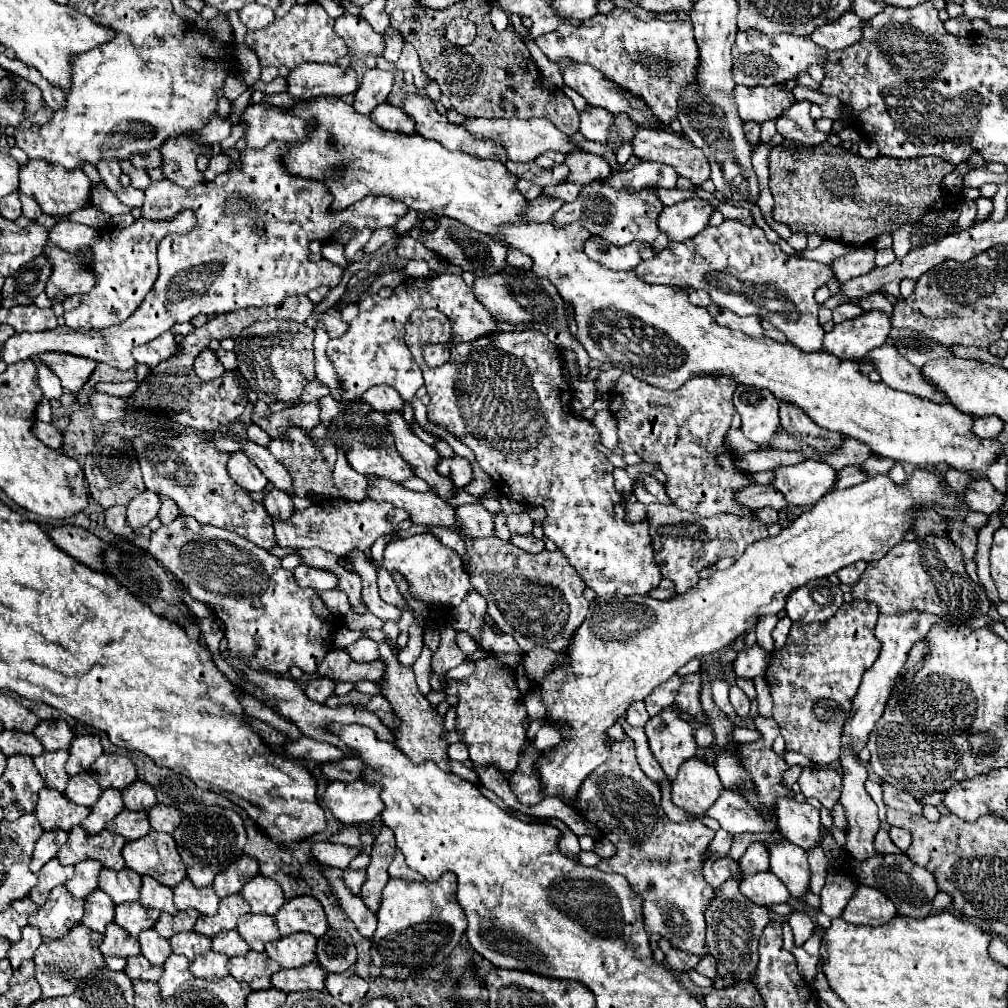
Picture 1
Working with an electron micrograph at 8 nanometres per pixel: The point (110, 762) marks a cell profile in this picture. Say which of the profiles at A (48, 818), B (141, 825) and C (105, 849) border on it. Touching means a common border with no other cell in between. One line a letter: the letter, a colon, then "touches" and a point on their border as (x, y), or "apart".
A: apart
B: apart
C: apart

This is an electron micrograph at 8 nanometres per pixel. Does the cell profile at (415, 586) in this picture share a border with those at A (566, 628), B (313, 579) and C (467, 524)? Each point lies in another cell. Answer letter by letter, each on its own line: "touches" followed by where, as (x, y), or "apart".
A: touches (468, 575)
B: apart
C: apart

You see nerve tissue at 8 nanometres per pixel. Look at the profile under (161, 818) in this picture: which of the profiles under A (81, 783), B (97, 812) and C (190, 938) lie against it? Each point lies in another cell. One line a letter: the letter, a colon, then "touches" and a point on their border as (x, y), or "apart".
A: apart
B: apart
C: apart

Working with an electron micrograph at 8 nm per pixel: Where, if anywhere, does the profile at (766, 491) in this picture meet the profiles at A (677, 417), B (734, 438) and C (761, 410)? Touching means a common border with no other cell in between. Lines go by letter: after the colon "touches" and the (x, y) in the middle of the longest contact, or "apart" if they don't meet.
A: touches (739, 503)
B: apart
C: apart

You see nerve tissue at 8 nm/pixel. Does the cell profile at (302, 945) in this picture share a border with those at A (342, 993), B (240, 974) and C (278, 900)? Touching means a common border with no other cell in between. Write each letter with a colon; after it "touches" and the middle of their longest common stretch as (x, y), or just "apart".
A: apart
B: touches (273, 959)
C: apart

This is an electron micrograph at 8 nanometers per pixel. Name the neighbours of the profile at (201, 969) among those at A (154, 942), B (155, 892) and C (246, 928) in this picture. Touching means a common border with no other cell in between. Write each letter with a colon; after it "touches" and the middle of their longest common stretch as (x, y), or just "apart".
A: apart
B: apart
C: apart

